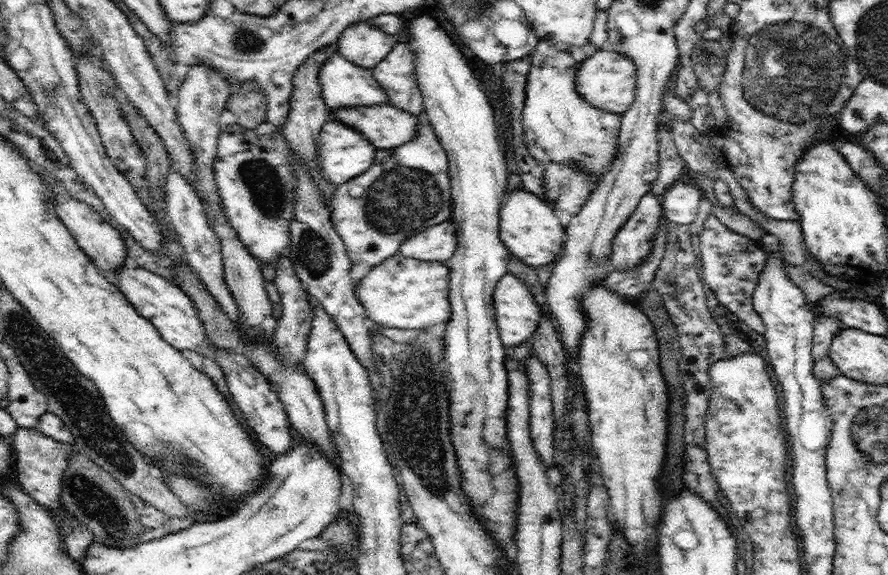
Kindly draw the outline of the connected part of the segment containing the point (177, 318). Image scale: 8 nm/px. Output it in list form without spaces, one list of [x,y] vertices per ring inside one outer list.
[[[126,262],[117,268],[115,277],[117,287],[126,296],[128,302],[134,306],[140,316],[157,328],[164,341],[180,351],[194,350],[200,355],[211,350],[196,307],[178,284],[148,269],[129,266]]]

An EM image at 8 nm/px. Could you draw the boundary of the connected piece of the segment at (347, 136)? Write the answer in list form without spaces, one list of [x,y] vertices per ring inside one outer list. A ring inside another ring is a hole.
[[[332,118],[322,125],[317,144],[319,169],[323,172],[323,177],[336,187],[366,172],[366,169],[372,166],[376,156],[377,148],[364,135],[355,128]]]

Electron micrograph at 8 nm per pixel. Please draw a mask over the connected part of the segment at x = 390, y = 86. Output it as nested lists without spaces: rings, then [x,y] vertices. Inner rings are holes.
[[[397,42],[372,72],[391,106],[414,116],[424,111],[423,94],[417,85],[414,53],[407,42]]]

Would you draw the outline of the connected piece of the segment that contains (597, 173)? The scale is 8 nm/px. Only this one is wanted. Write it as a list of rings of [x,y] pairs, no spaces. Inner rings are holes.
[[[541,40],[536,46],[535,50],[532,52],[531,55],[531,67],[528,73],[527,78],[527,85],[526,85],[526,100],[524,101],[524,109],[522,109],[522,124],[523,129],[525,132],[525,137],[527,138],[527,147],[529,153],[539,162],[545,164],[547,162],[573,162],[575,166],[581,168],[581,170],[585,170],[585,172],[589,172],[589,174],[593,174],[595,178],[598,178],[597,183],[601,176],[605,172],[608,172],[608,169],[612,166],[612,161],[616,158],[617,155],[617,144],[619,143],[618,137],[619,132],[621,131],[621,115],[614,114],[612,112],[605,112],[595,108],[594,106],[590,105],[588,101],[584,100],[580,93],[577,91],[576,88],[576,75],[577,70],[579,69],[581,62],[576,61],[570,53],[559,47],[555,47],[552,43],[548,41]]]

